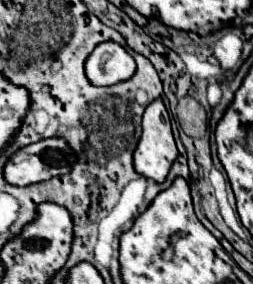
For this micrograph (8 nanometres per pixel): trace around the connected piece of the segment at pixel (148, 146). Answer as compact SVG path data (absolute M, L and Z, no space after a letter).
M154 100L142 116L142 136L134 150L134 170L154 182L164 182L178 150L172 136L170 116L162 100Z

